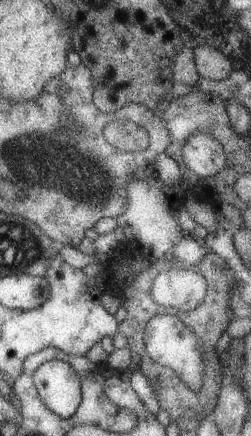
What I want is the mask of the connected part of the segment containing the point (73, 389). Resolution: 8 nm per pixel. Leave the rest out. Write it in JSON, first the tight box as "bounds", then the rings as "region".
{"bounds":[33,359,80,418],"region":[[[59,359],[43,362],[33,372],[33,384],[42,403],[61,418],[69,418],[80,398],[80,382],[75,370]]]}

